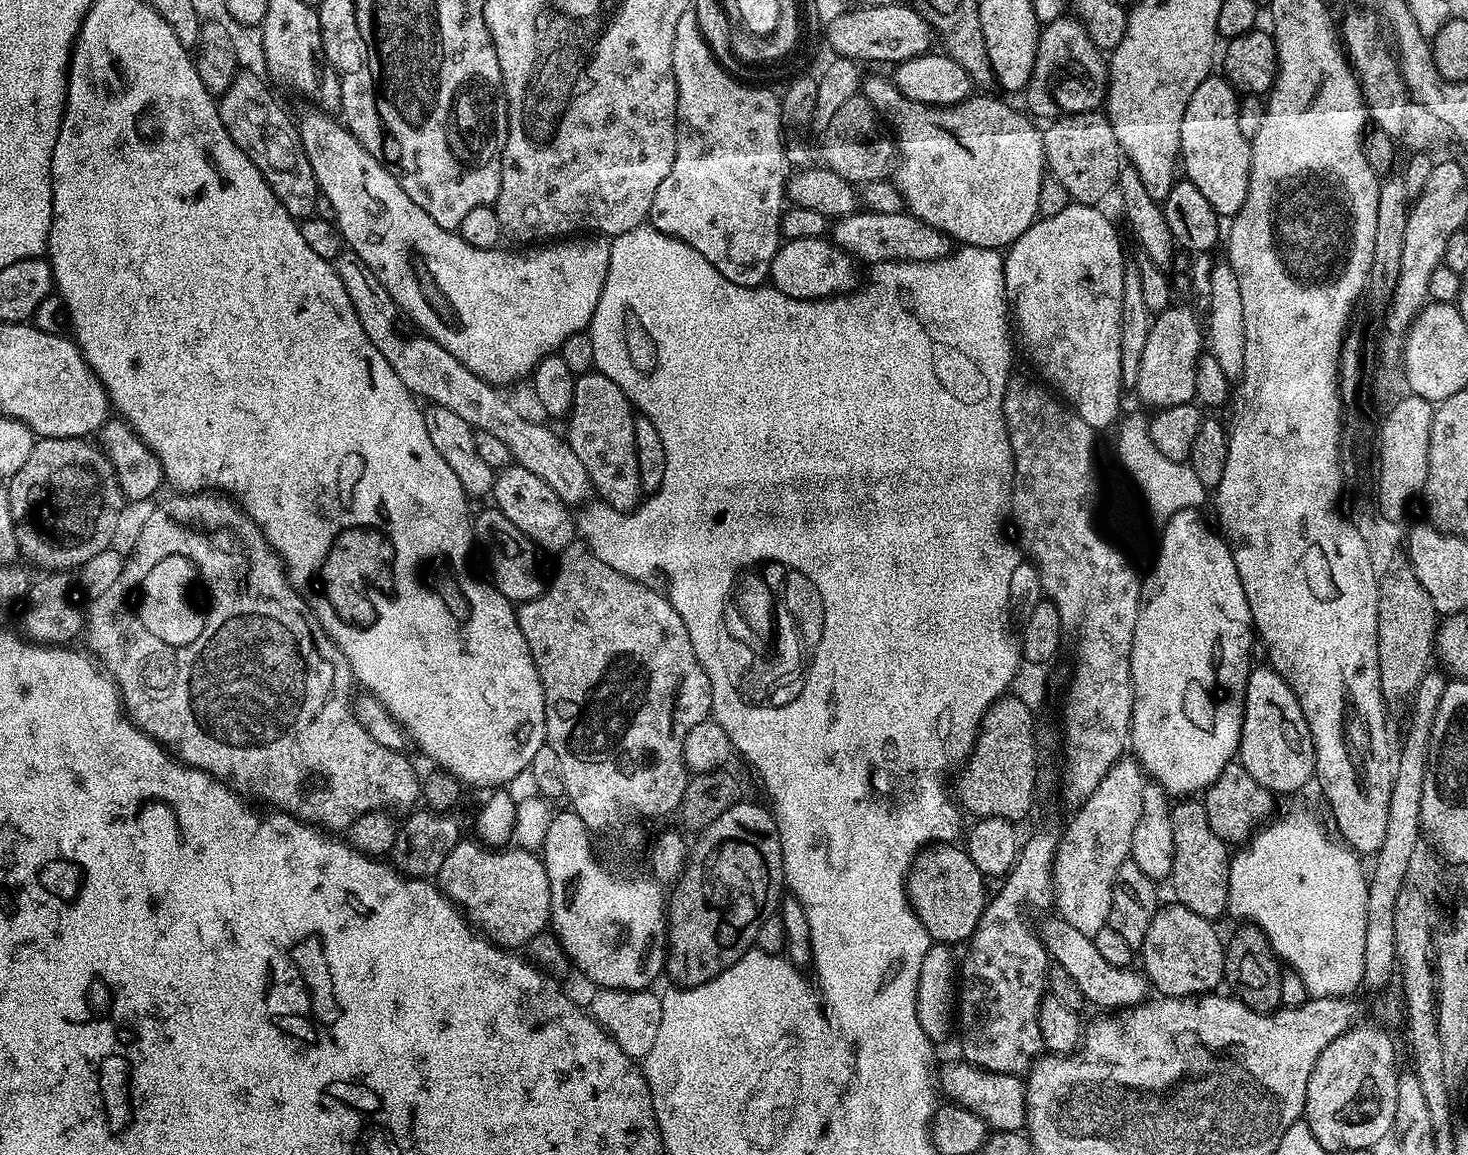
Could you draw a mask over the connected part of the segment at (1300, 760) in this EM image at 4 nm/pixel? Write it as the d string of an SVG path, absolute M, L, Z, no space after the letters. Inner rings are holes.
M1271 666L1263 667L1253 667L1248 673L1238 762L1250 774L1250 778L1257 780L1269 792L1296 792L1307 780L1313 779L1316 770L1316 755L1310 726L1306 726L1306 718L1302 714L1302 706L1298 706L1298 698L1294 698L1294 690L1290 690L1287 682Z

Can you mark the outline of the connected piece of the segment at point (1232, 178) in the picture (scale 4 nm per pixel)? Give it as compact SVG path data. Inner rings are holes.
M1213 74L1205 78L1194 94L1190 94L1186 114L1182 114L1178 160L1183 175L1198 186L1198 191L1221 218L1234 217L1242 210L1250 182L1252 145L1238 127L1239 105L1237 89L1223 75Z

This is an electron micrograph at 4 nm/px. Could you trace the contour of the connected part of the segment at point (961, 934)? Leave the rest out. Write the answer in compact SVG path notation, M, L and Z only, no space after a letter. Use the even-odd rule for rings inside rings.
M952 842L929 846L916 857L908 873L908 901L918 914L922 926L932 935L933 941L949 946L963 945L971 940L988 905L990 892L984 889L986 877L970 862L970 854Z

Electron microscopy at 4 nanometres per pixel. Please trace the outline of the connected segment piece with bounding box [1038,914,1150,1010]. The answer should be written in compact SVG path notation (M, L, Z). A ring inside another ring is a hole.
M1052 914L1049 920L1038 924L1038 935L1049 957L1078 982L1078 987L1081 988L1089 1005L1097 1004L1100 1008L1127 1010L1143 1004L1149 995L1150 985L1139 971L1132 972L1131 967L1110 966L1110 962L1106 962L1106 958L1098 954L1098 946L1094 946L1092 937L1082 934L1082 930L1074 930L1074 926L1060 919L1059 915Z

